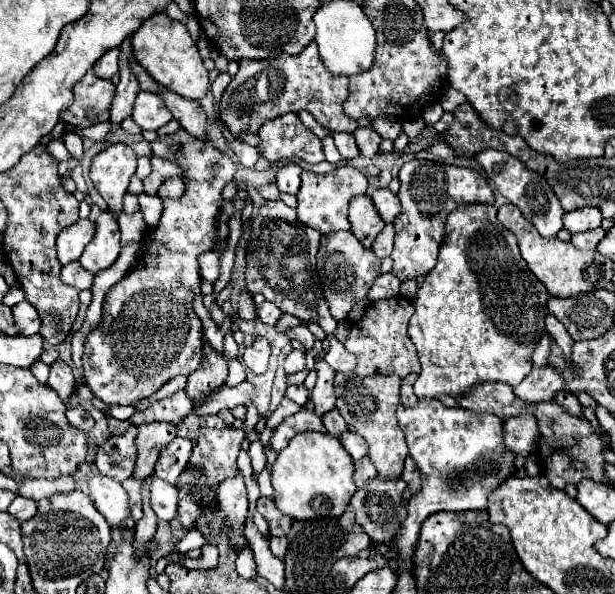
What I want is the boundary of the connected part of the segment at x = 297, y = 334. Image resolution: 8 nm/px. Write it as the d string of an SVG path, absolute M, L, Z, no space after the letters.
M301 324L301 326L297 326L297 328L291 328L291 330L287 330L285 334L287 334L289 338L299 340L305 348L313 348L313 344L315 344L315 336L307 330L305 324Z

